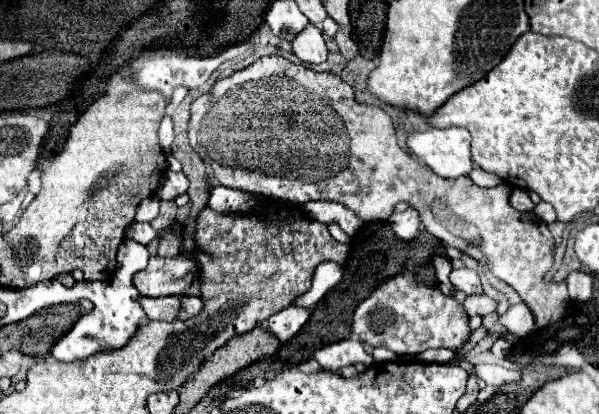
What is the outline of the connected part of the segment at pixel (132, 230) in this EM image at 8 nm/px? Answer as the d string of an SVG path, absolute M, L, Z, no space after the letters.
M134 222L134 224L130 224L130 226L128 226L128 230L126 230L126 236L146 246L146 244L150 244L150 240L154 240L156 232L154 232L154 228L152 228L150 224Z

